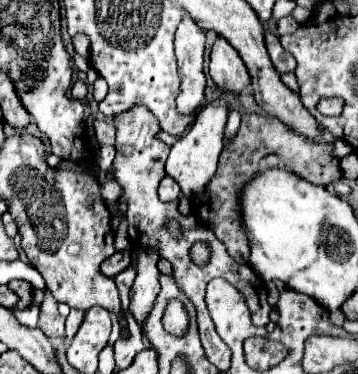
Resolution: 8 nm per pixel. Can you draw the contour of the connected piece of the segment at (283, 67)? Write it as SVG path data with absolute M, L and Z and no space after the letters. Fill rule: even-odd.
M265 32L265 46L267 46L267 52L269 52L269 58L275 66L275 70L279 74L287 74L287 72L293 72L295 70L295 58L283 50L281 42L279 42L279 36L271 34L271 32Z

